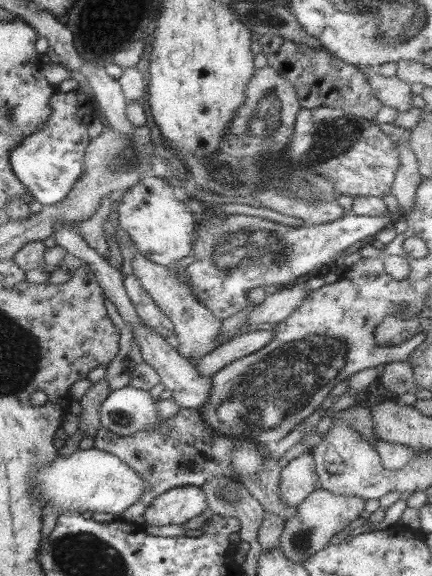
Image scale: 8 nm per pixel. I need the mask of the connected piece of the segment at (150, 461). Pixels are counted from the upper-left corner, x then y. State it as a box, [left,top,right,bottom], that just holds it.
[94,408,237,528]

